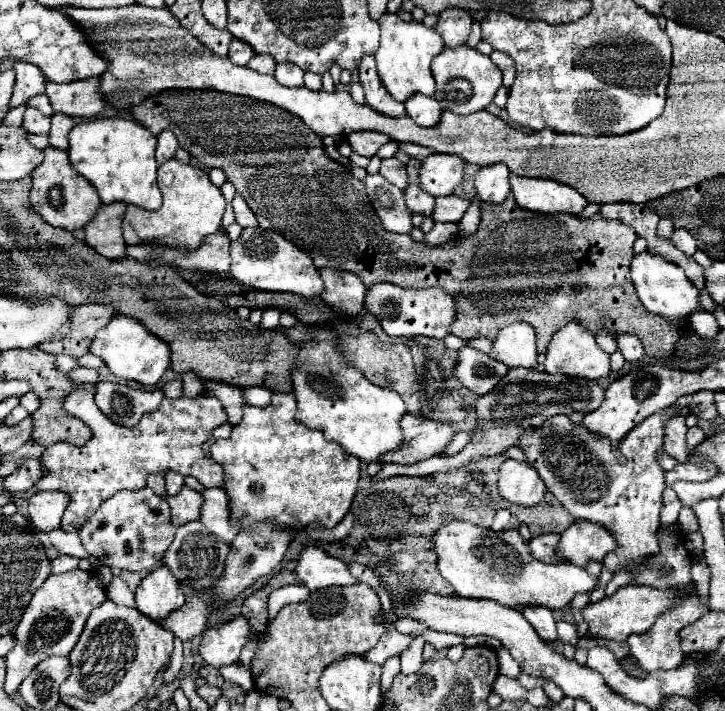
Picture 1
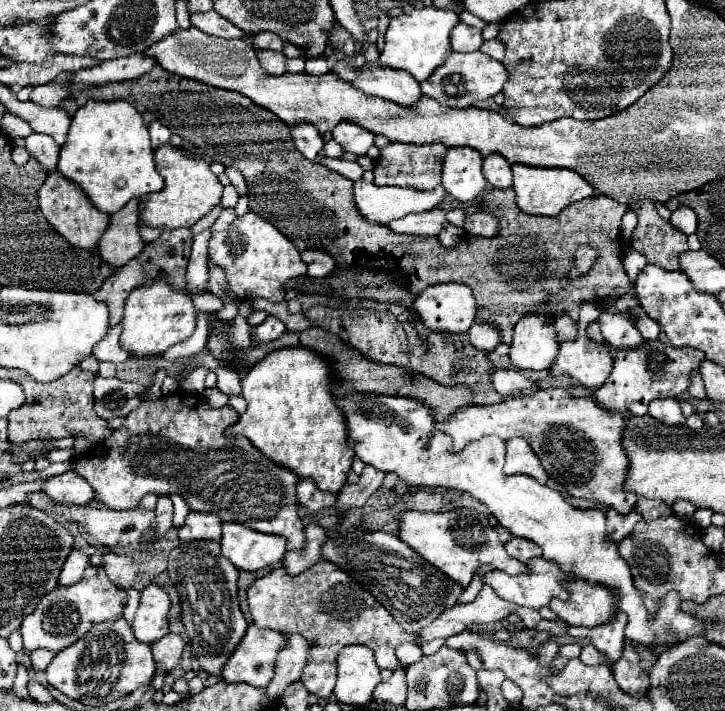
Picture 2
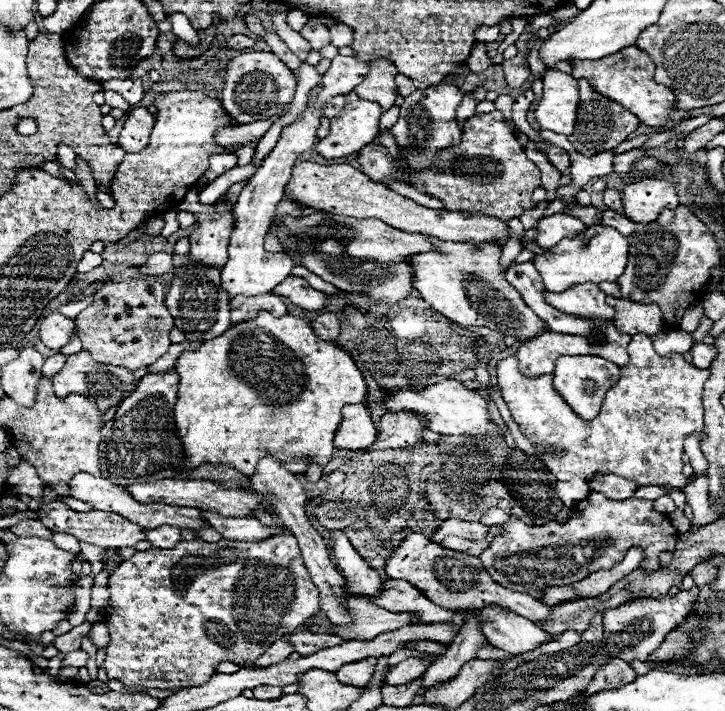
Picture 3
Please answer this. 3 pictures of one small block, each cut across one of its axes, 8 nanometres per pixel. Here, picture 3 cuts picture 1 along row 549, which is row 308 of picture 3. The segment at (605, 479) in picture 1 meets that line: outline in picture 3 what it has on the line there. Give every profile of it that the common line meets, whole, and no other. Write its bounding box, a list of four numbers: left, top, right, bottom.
[606,296,662,336]

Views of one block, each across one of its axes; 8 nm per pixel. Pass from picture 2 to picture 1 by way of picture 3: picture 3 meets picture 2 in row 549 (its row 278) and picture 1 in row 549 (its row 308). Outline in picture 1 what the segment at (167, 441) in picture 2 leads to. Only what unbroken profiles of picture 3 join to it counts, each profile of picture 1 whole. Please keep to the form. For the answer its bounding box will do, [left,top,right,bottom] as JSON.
[296,546,358,590]

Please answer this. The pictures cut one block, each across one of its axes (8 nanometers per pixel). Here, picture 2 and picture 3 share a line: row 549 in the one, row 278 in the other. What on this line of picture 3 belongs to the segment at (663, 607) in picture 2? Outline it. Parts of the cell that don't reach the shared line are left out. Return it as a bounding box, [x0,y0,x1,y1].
[534,226,628,292]

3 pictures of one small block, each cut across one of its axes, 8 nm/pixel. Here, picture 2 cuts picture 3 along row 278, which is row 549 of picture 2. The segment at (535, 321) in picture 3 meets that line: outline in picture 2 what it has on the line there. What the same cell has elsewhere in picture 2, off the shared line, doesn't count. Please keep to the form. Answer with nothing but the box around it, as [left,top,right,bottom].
[398,508,530,588]

